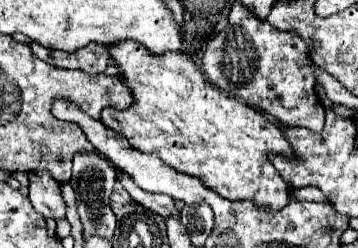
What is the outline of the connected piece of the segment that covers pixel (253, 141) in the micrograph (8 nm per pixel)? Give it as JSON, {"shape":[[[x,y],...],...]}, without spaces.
{"shape":[[[121,41],[109,45],[109,57],[119,67],[127,87],[131,89],[133,103],[123,111],[117,111],[115,107],[105,107],[99,119],[105,127],[123,135],[137,151],[157,155],[169,167],[197,177],[207,189],[229,201],[253,201],[259,207],[271,207],[273,211],[285,207],[285,203],[291,199],[289,185],[277,175],[267,157],[269,151],[277,151],[283,155],[289,155],[291,151],[279,127],[267,121],[253,107],[213,87],[199,71],[199,67],[183,53],[149,55],[149,51],[141,47],[141,43]]]}

